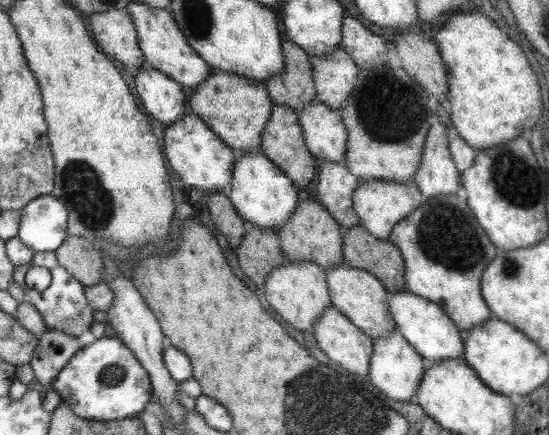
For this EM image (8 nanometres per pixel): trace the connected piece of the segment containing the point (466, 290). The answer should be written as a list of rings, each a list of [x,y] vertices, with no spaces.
[[[463,194],[437,195],[428,198],[427,204],[421,203],[413,209],[407,217],[398,222],[391,231],[388,241],[401,251],[405,263],[406,290],[411,291],[421,298],[437,303],[446,314],[455,321],[459,330],[469,331],[475,325],[483,324],[491,316],[489,307],[482,297],[482,276],[487,264],[495,258],[495,248],[487,240],[485,232],[479,228],[479,224],[473,218],[474,212],[467,206]]]

